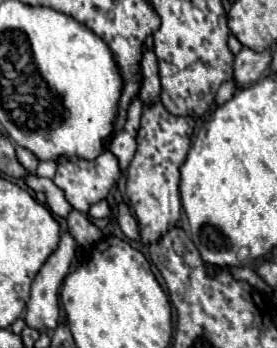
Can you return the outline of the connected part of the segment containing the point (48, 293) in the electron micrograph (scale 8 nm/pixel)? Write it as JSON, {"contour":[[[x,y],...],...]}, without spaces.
{"contour":[[[69,232],[61,234],[59,248],[47,258],[31,286],[25,322],[37,330],[55,330],[59,324],[59,288],[75,258],[77,242]]]}

